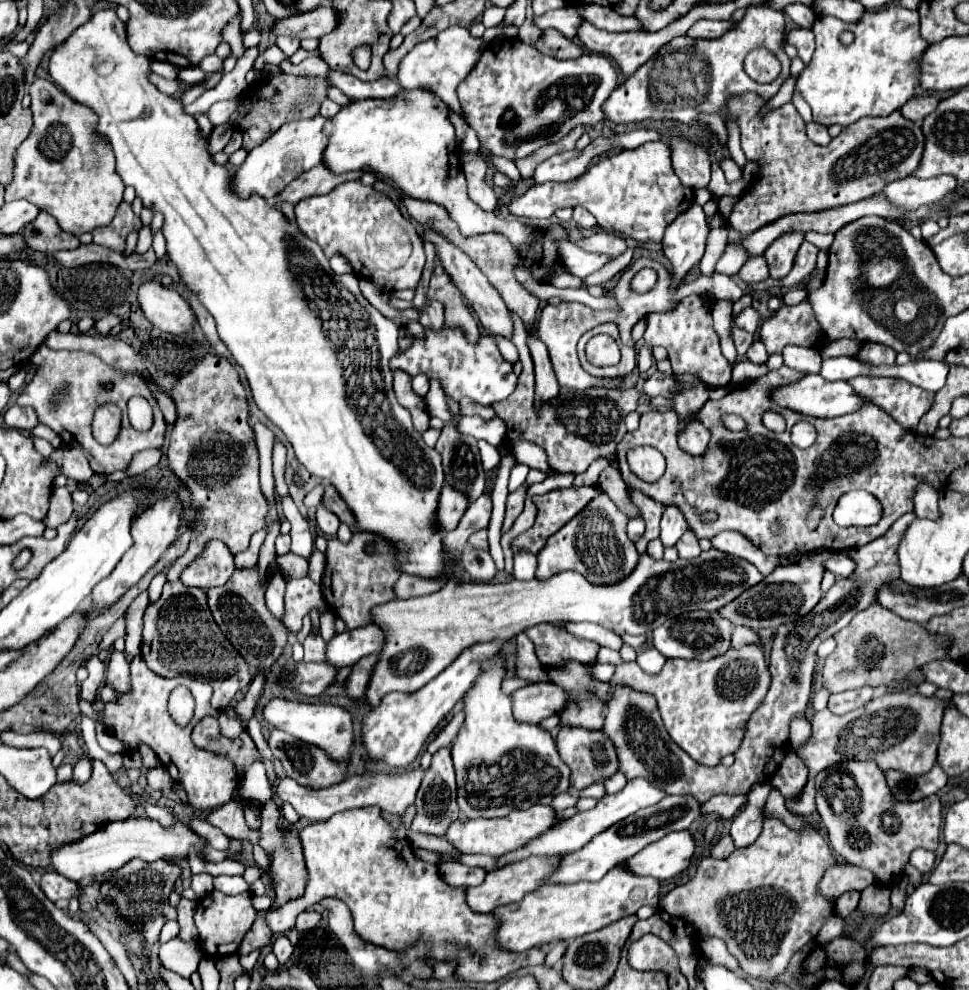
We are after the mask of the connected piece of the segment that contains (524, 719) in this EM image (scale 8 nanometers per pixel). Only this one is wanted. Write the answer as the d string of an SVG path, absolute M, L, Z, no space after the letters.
M531 683L511 693L513 715L521 723L539 723L565 707L569 695L553 683Z

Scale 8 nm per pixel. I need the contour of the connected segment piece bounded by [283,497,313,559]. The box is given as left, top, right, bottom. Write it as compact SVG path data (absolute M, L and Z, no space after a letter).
M289 497L283 499L283 515L291 523L291 539L293 539L291 551L301 555L303 559L309 559L313 551L313 535L307 521L303 519L303 515L297 511L297 507Z

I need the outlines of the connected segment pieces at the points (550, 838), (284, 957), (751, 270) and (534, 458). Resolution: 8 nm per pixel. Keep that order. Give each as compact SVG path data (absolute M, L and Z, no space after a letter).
M631 779L623 787L623 791L619 791L615 795L605 795L593 809L581 811L575 817L561 821L559 825L555 825L549 831L545 831L539 839L533 839L529 845L499 857L499 867L507 865L507 863L513 863L513 861L519 861L519 859L525 859L529 855L565 855L569 851L577 851L577 849L585 847L585 843L589 843L589 839L593 839L593 835L599 835L601 831L609 829L613 823L623 821L625 817L637 813L639 809L645 809L649 805L659 803L663 797L665 797L665 791L659 791L659 787L653 787L649 781L645 781L645 779Z
M279 935L279 937L275 939L275 943L273 943L273 953L275 953L275 957L279 959L281 965L285 965L285 963L289 961L289 957L291 957L293 953L293 945L289 943L289 939L287 939L285 935Z
M751 257L749 263L745 263L741 269L739 269L739 277L745 281L745 283L761 283L761 281L767 281L769 279L769 271L767 271L767 265L765 265L765 259L759 257Z
M517 441L514 443L514 456L520 463L530 468L543 472L553 472L547 463L547 455L543 448L529 441Z

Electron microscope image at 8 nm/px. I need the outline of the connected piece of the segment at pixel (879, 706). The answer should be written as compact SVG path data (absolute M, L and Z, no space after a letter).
M885 693L845 715L835 715L829 709L815 713L811 717L811 741L799 753L799 757L809 767L809 781L799 799L787 801L789 811L803 817L813 815L817 773L843 759L873 759L881 767L881 771L897 769L907 775L929 773L937 759L941 715L941 701L937 703L937 699L923 697L919 693Z

